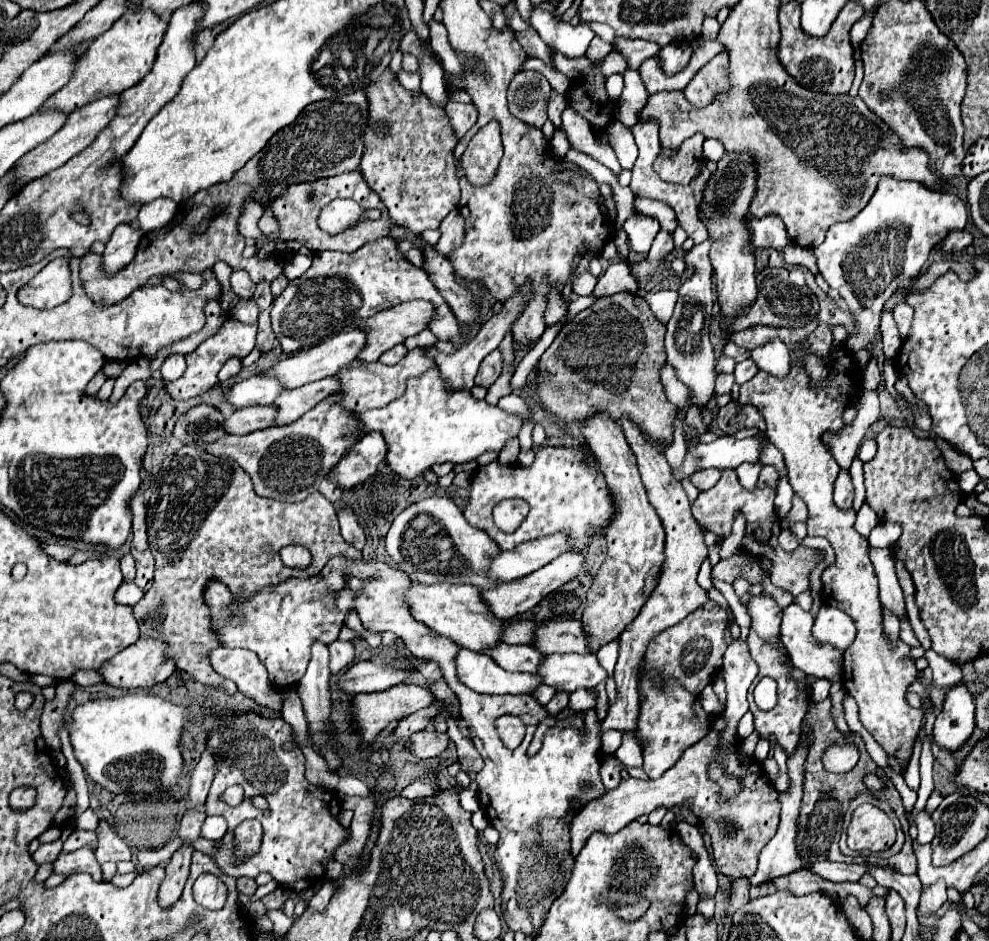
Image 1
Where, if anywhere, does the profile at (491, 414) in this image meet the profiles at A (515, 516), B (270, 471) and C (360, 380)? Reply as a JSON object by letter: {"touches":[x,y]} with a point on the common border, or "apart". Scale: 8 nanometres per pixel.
{"A":"apart","B":{"touches":[361,424]},"C":{"touches":[401,395]}}

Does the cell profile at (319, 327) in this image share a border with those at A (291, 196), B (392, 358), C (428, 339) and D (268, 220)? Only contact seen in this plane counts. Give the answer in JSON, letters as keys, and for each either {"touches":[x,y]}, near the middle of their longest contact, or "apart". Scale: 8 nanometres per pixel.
{"A":{"touches":[351,251]},"B":"apart","C":{"touches":[433,333]},"D":"apart"}

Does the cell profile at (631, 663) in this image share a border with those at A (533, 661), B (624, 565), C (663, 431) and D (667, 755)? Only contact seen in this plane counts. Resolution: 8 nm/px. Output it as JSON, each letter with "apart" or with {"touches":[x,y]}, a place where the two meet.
{"A":"apart","B":{"touches":[658,517]},"C":{"touches":[641,431]},"D":{"touches":[639,703]}}

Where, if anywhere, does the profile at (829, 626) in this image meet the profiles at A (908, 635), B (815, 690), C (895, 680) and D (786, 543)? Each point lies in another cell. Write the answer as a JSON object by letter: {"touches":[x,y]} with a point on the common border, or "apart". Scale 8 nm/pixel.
{"A":"apart","B":"apart","C":{"touches":[850,617]},"D":"apart"}

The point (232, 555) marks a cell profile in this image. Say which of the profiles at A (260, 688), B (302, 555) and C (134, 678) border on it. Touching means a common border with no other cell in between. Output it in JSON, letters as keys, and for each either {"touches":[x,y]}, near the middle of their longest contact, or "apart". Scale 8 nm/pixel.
{"A":{"touches":[216,671]},"B":{"touches":[294,566]},"C":{"touches":[167,651]}}

